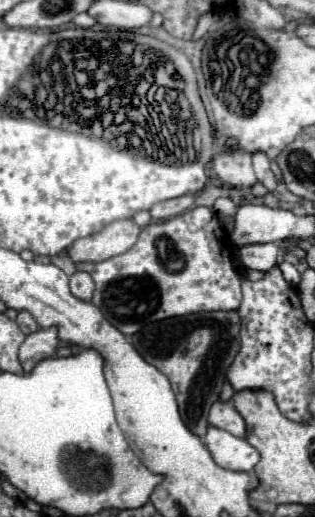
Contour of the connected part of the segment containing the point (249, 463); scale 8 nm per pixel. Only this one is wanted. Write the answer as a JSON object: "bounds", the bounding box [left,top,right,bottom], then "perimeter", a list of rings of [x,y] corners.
{"bounds":[205,426,259,472],"perimeter":[[[209,426],[205,446],[211,452],[213,460],[227,470],[251,472],[259,462],[259,452],[245,438],[237,438],[215,426]]]}

